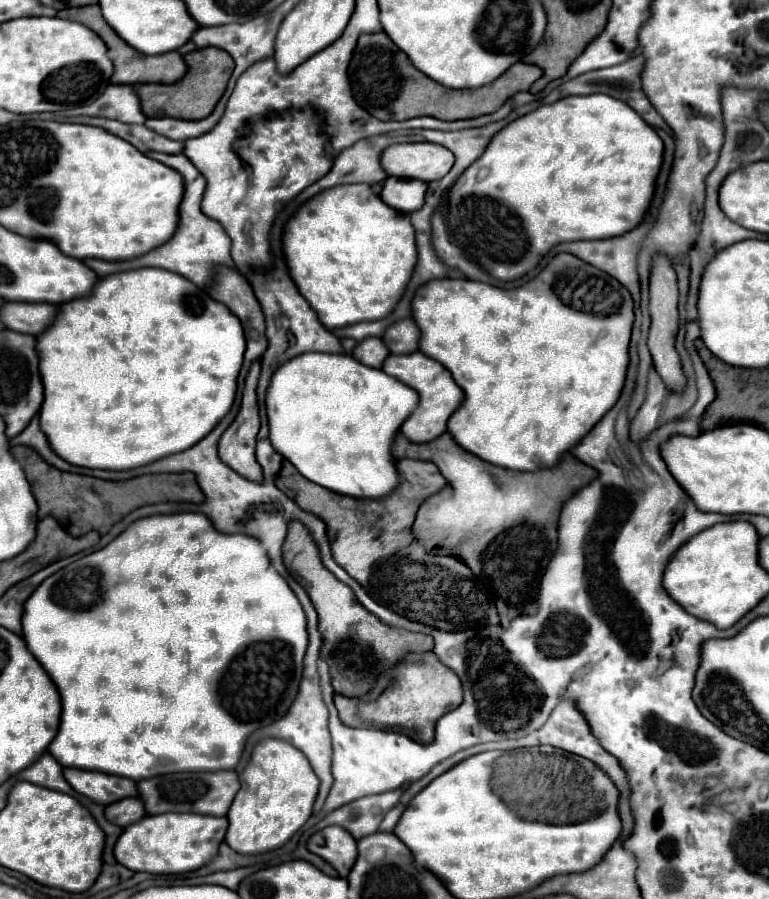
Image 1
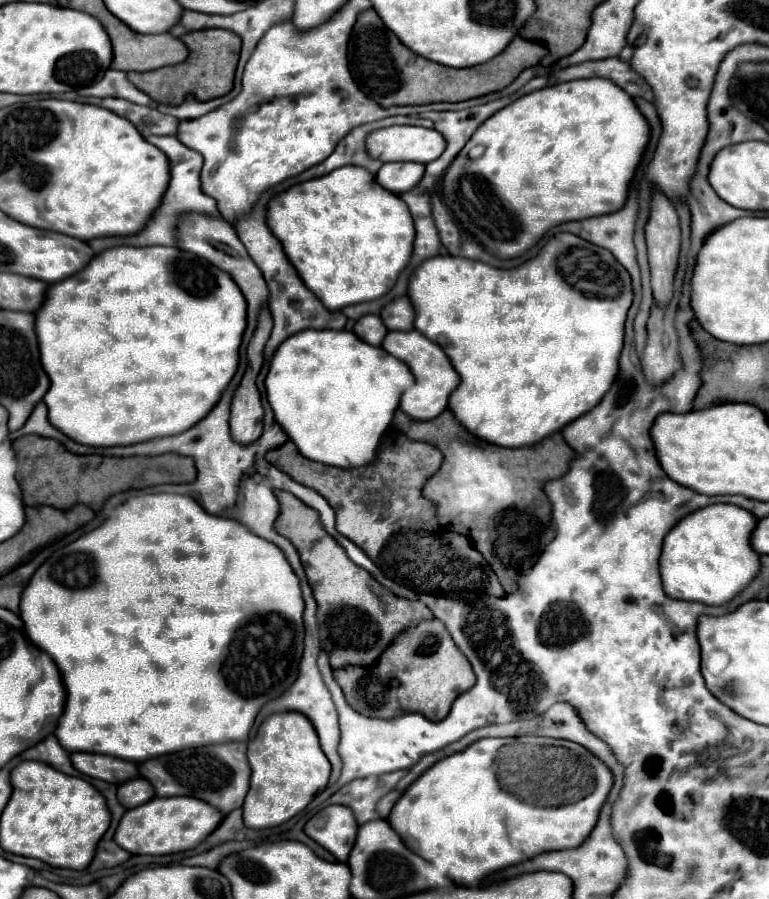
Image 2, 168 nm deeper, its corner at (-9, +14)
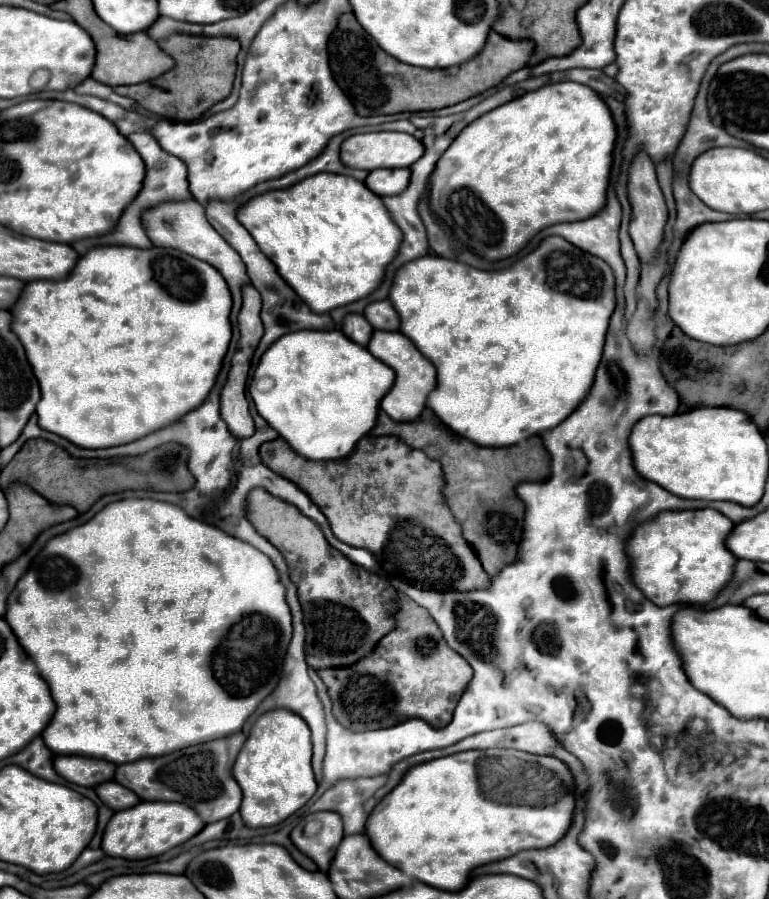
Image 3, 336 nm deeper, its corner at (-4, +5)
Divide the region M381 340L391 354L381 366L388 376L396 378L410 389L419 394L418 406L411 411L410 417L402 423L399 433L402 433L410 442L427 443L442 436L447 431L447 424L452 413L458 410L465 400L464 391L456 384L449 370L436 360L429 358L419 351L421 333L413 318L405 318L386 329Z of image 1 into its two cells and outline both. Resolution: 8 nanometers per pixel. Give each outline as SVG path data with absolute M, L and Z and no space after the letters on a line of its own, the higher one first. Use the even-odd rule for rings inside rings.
M405 318L386 329L381 340L395 355L408 355L419 351L421 333L413 318Z
M420 351L408 355L391 353L381 369L388 376L410 386L410 389L414 389L415 393L419 394L418 406L411 411L406 422L402 423L399 433L402 433L413 443L432 442L435 438L446 433L448 421L452 417L452 413L458 410L462 401L465 400L465 394L441 362L429 358Z

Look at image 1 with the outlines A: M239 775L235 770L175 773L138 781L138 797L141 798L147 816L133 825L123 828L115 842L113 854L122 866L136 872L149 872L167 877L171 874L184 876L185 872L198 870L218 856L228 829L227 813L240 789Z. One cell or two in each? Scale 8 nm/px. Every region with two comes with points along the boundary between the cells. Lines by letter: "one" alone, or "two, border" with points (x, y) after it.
A: two, border (147, 815), (176, 811), (226, 817)

